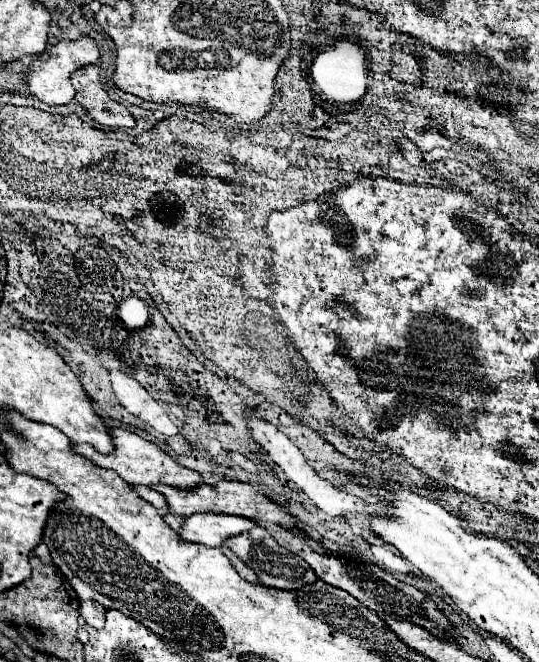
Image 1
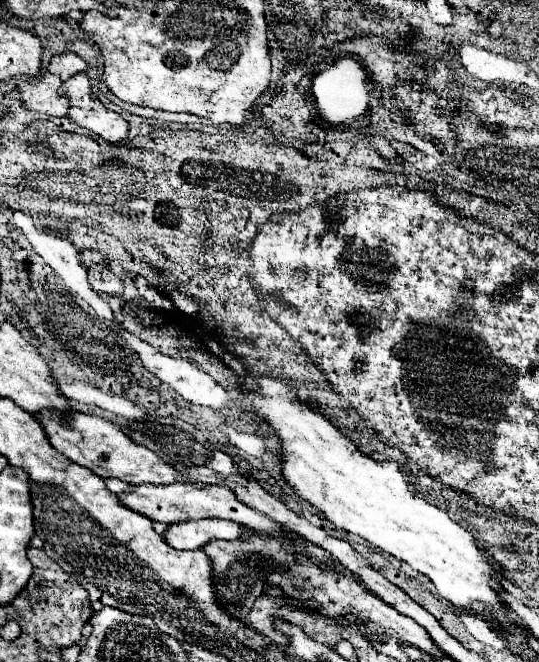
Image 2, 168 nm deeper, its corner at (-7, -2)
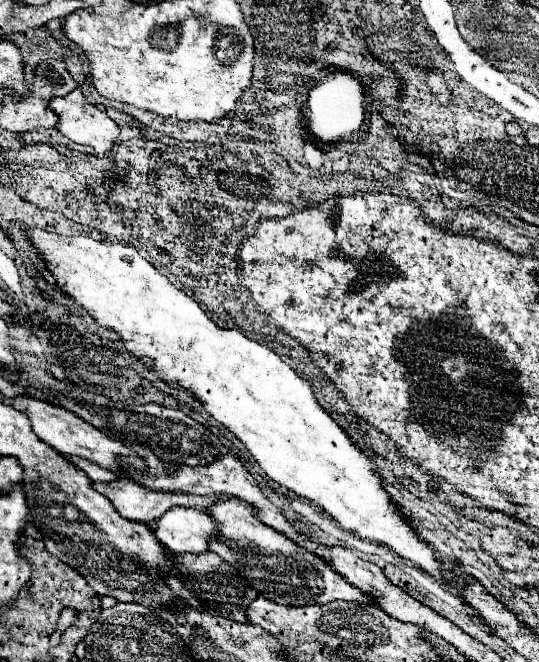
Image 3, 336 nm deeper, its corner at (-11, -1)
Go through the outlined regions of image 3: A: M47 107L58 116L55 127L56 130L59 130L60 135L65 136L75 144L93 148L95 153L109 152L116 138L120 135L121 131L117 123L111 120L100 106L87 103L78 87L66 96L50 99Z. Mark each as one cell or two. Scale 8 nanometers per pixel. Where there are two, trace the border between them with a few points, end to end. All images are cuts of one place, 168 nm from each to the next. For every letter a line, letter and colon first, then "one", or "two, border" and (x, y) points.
A: one

